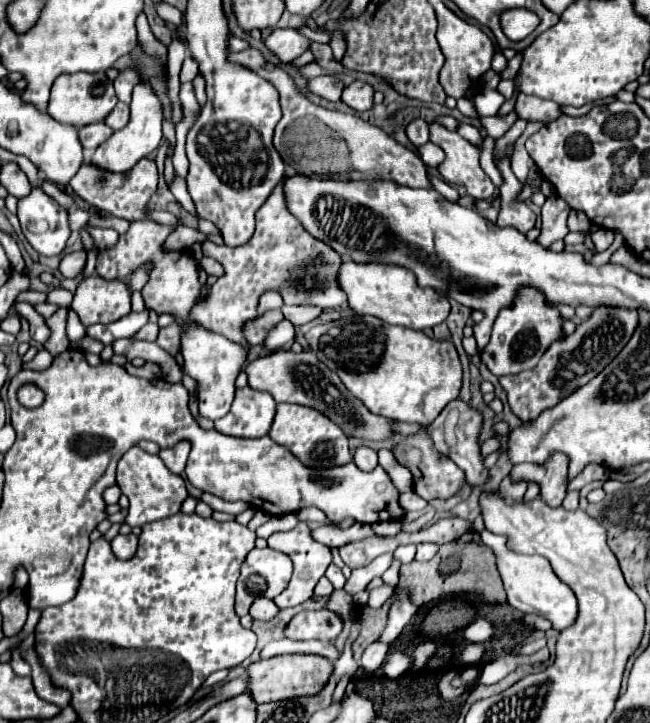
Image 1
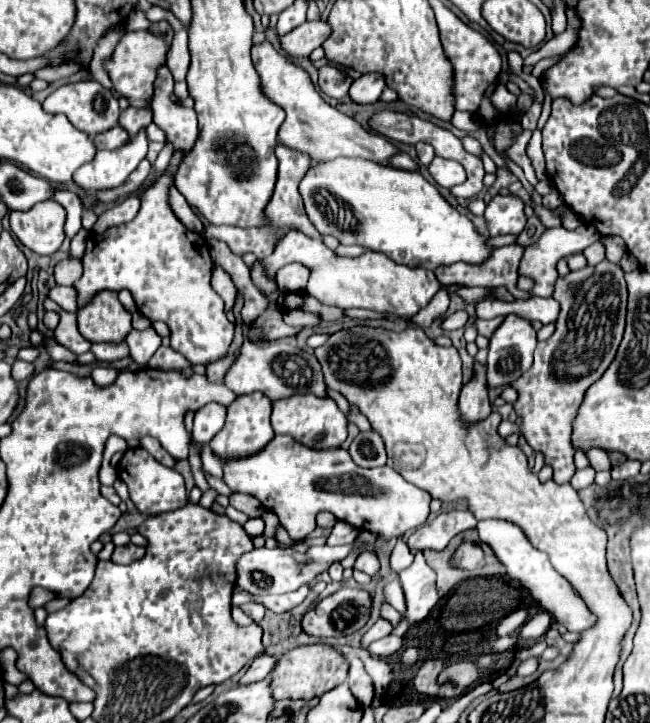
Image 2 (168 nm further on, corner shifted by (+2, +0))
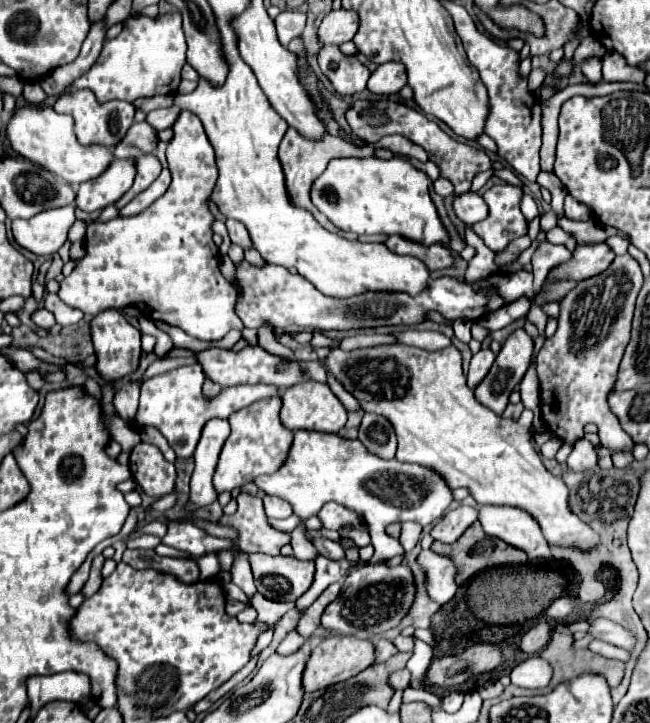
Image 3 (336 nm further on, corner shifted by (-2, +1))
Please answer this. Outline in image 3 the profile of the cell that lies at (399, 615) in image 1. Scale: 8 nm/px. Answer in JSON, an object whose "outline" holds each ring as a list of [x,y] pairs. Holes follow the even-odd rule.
{"outline":[[[431,549],[421,551],[417,557],[417,563],[421,565],[425,573],[425,587],[431,601],[445,605],[453,599],[457,585],[455,585],[455,567],[449,563],[449,559],[433,553]]]}

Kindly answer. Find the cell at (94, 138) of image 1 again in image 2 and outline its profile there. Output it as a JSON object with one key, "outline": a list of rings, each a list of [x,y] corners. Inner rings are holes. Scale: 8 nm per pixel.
{"outline":[[[117,126],[117,128],[111,128],[109,132],[99,134],[93,142],[99,150],[103,150],[103,148],[105,150],[117,150],[129,142],[129,134],[121,126]]]}

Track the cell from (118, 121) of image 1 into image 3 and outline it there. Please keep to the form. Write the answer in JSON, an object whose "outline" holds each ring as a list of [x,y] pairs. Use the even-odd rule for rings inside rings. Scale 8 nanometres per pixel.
{"outline":[[[179,107],[155,109],[155,111],[149,111],[149,113],[147,113],[145,121],[147,121],[147,123],[153,127],[153,129],[161,131],[161,129],[169,129],[169,127],[175,123],[177,115],[179,115]]]}

